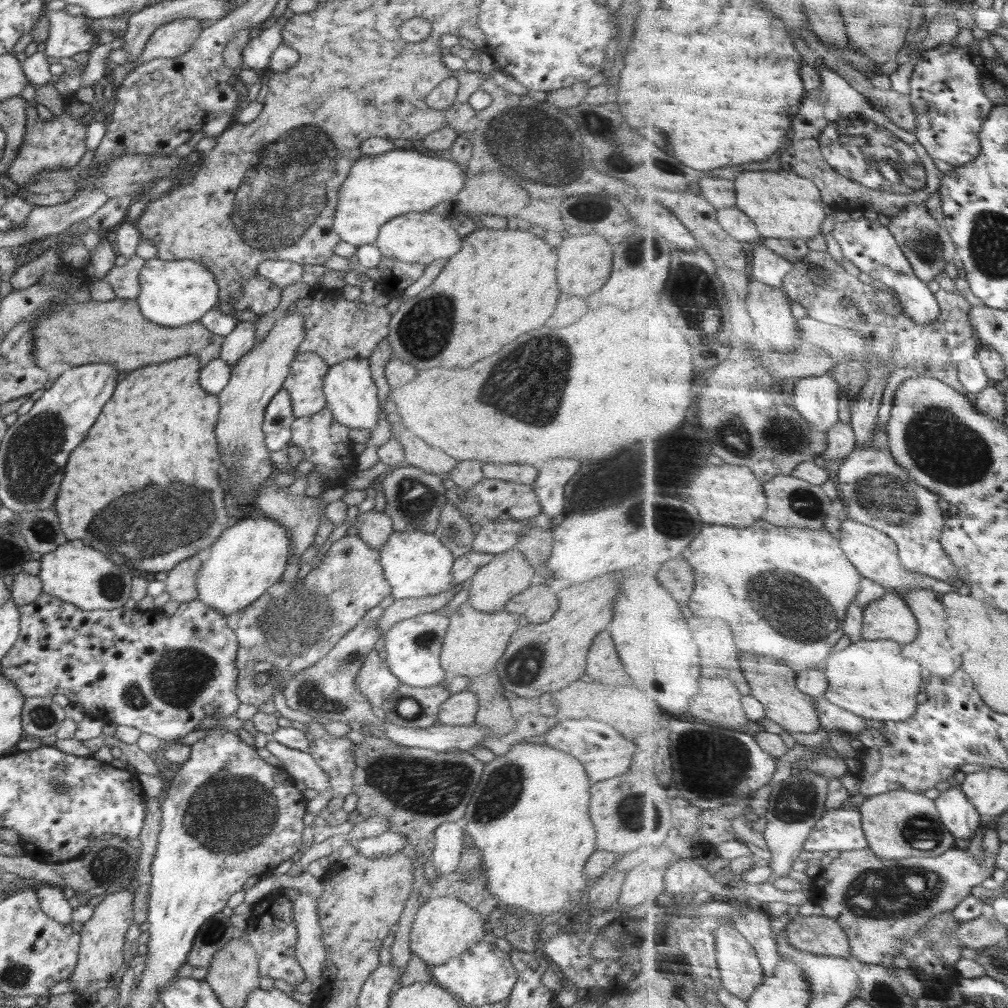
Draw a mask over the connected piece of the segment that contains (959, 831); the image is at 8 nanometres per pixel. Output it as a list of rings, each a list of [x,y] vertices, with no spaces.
[[[955,786],[942,792],[937,801],[946,827],[958,840],[969,840],[980,831],[983,815],[978,812],[978,807],[966,795],[962,786]]]

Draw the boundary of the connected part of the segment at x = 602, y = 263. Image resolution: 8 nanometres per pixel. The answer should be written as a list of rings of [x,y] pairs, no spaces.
[[[598,234],[570,236],[558,248],[558,286],[562,292],[576,296],[592,294],[606,284],[606,280],[610,278],[610,268],[612,268],[612,248]]]

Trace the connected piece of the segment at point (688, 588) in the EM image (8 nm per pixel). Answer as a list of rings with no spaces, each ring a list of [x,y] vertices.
[[[684,556],[666,562],[660,570],[660,582],[674,594],[678,602],[688,602],[696,590],[695,568]]]

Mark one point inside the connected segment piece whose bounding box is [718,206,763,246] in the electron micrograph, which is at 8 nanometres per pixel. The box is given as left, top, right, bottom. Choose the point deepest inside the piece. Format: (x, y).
(738, 223)

